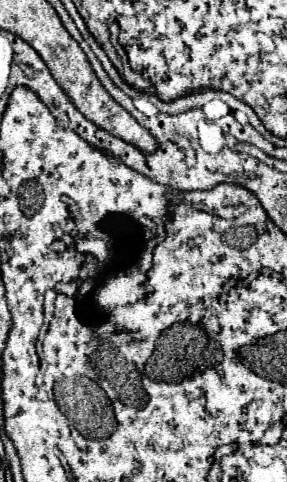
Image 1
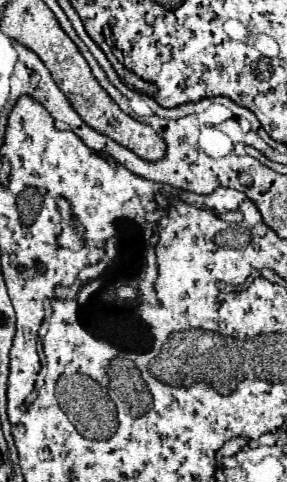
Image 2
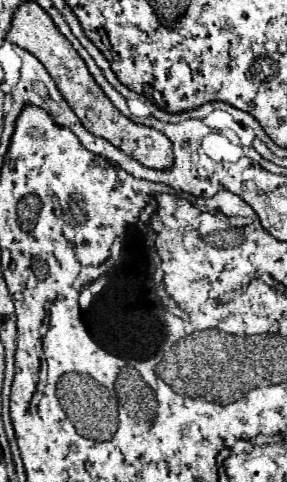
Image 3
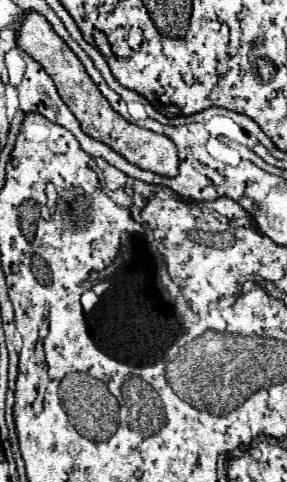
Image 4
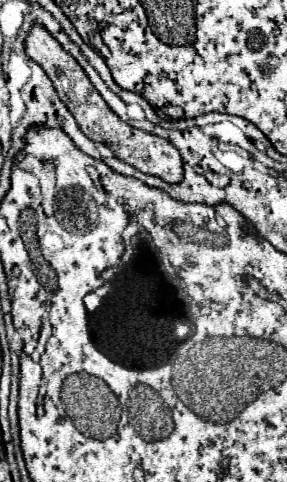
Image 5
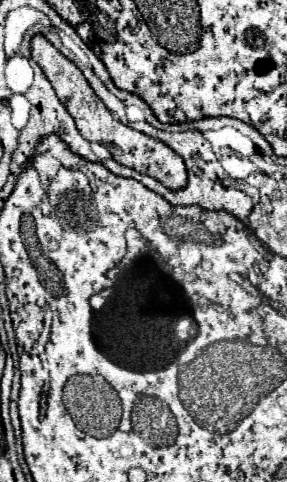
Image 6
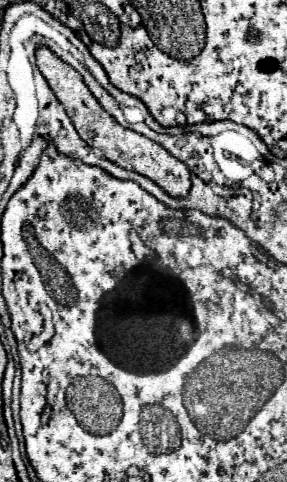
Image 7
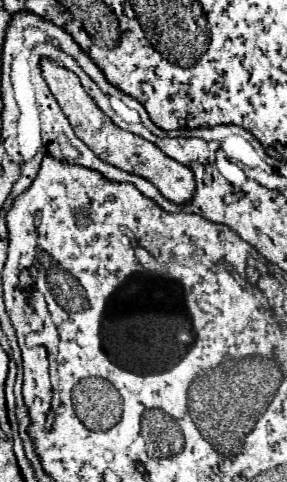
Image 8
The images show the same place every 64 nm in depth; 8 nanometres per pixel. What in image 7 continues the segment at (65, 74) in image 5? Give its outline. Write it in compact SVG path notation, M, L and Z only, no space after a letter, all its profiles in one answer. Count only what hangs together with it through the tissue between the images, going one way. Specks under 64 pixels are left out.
M38 48L36 50L36 64L42 72L42 76L48 80L52 92L56 94L56 98L60 100L60 104L64 106L64 110L68 112L68 116L72 118L80 138L94 146L104 150L106 158L112 160L114 164L126 168L126 170L134 170L138 174L148 176L150 180L154 180L160 188L164 188L170 196L186 196L192 182L190 182L190 170L186 168L184 162L180 162L178 158L174 158L166 148L162 148L158 142L152 142L150 138L120 126L102 106L100 102L92 96L92 92L88 90L88 86L84 84L82 76L68 66L62 58L58 58L50 48Z

